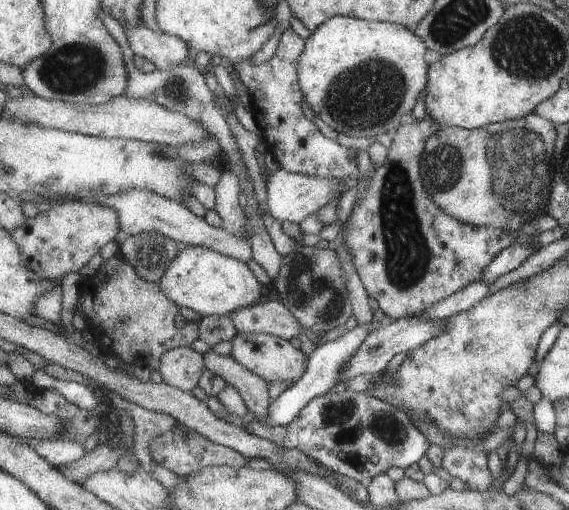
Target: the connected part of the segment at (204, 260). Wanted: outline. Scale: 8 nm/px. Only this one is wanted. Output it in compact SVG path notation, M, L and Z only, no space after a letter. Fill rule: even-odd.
M190 245L187 249L180 251L178 256L173 260L164 275L164 278L158 283L163 291L180 306L191 308L200 316L208 314L218 314L221 319L225 316L232 318L236 311L242 307L254 305L262 296L262 284L250 270L250 266L241 260L226 256L215 250Z

